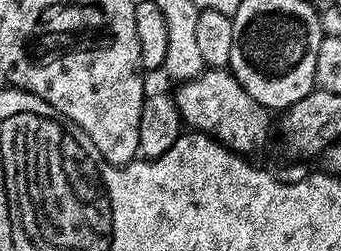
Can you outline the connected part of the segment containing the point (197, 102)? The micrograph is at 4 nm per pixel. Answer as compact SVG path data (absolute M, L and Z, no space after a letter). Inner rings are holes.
M205 69L194 78L181 82L180 87L174 92L174 100L183 122L193 131L201 131L203 135L211 135L212 138L224 144L230 151L237 153L249 153L255 147L264 147L268 143L268 134L273 134L274 119L268 108L263 107L242 85L237 81L236 76L228 69Z

